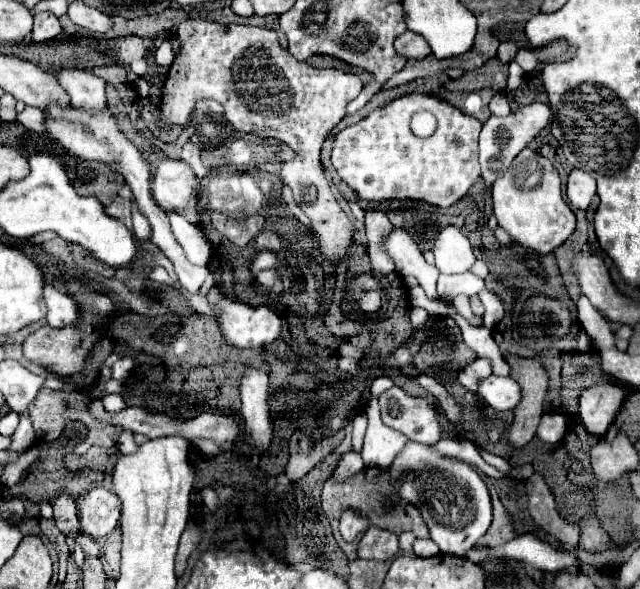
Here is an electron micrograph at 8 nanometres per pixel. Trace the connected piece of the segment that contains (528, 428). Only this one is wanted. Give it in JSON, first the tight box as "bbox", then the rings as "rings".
{"bbox":[507,356,547,448],"rings":[[[509,356],[511,376],[521,386],[521,402],[513,408],[513,424],[507,432],[507,444],[511,448],[523,448],[531,442],[543,416],[543,400],[547,392],[547,372],[531,358]]]}

